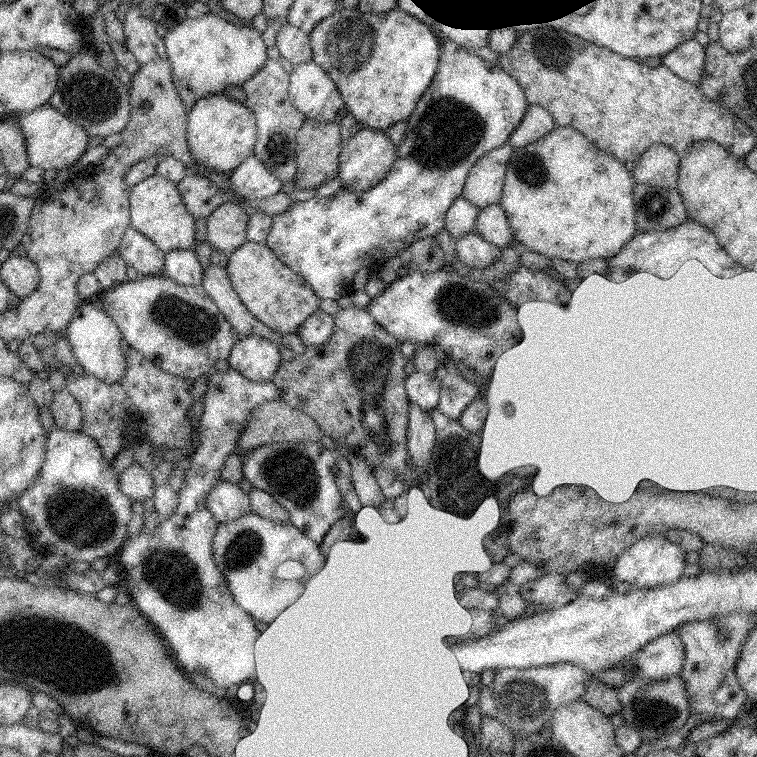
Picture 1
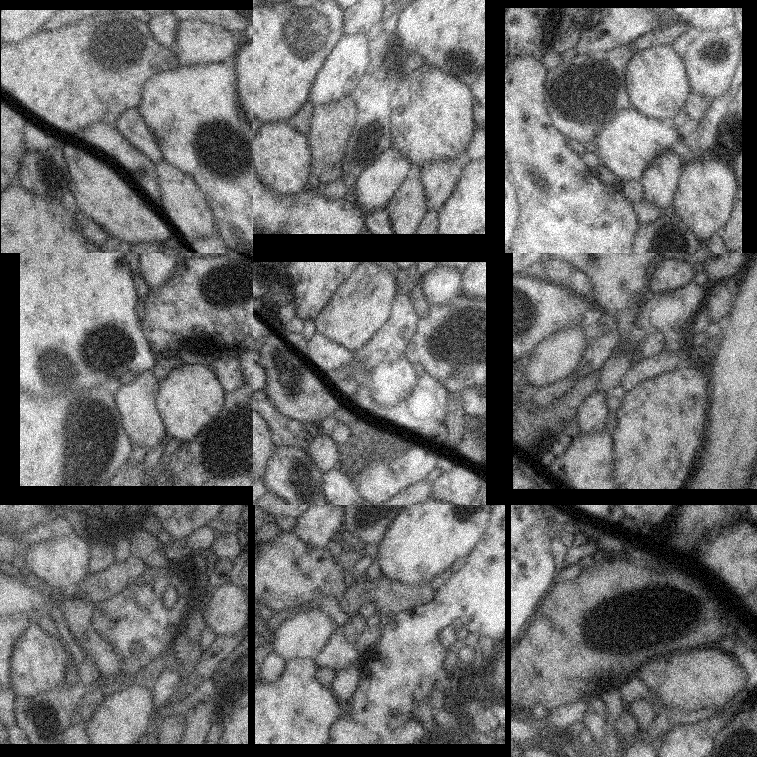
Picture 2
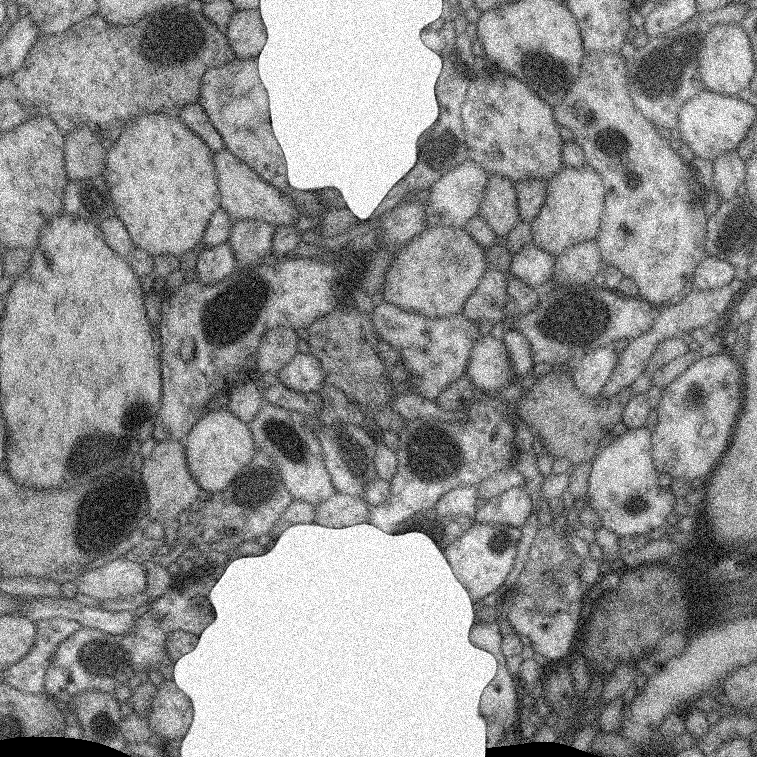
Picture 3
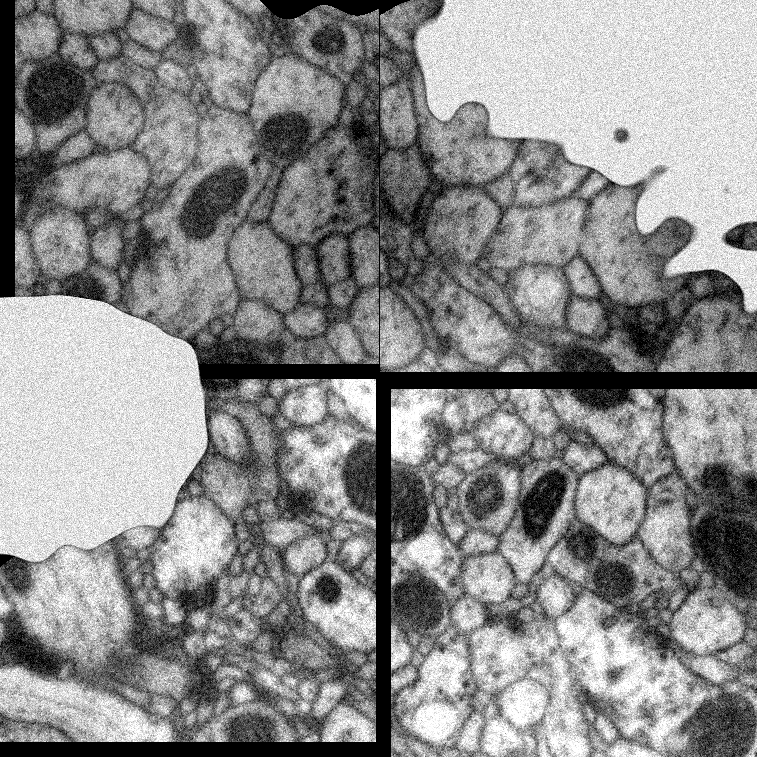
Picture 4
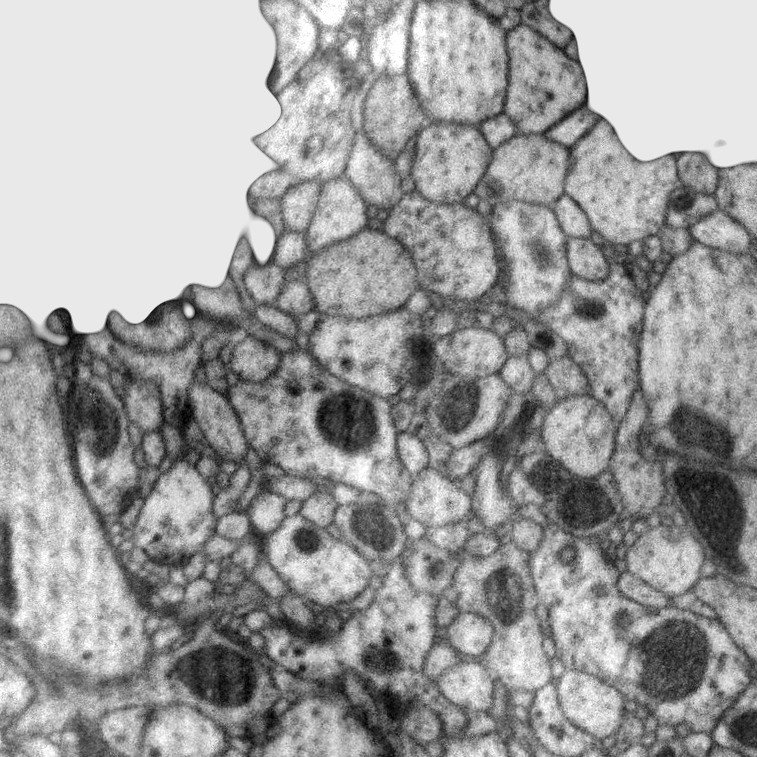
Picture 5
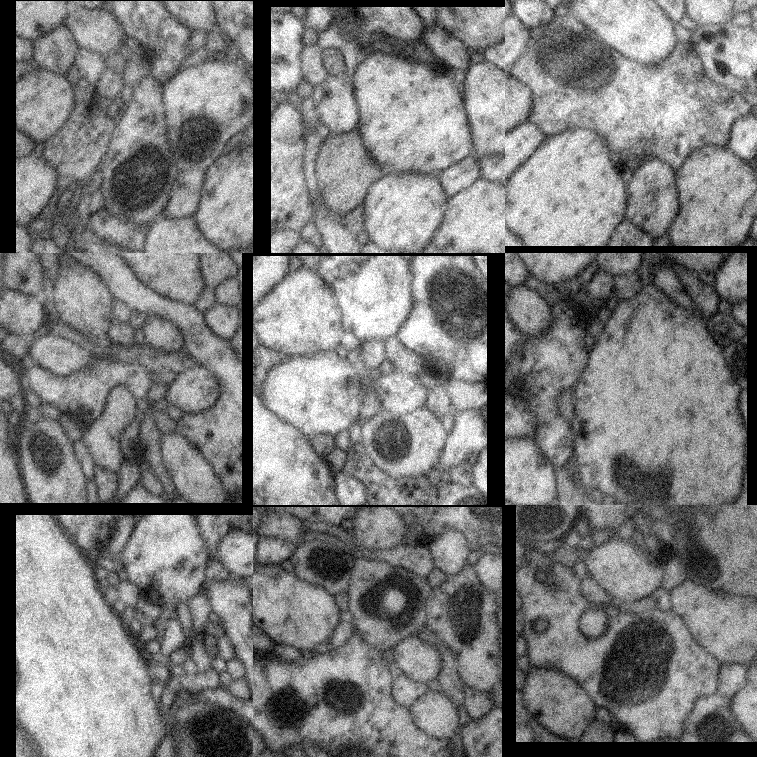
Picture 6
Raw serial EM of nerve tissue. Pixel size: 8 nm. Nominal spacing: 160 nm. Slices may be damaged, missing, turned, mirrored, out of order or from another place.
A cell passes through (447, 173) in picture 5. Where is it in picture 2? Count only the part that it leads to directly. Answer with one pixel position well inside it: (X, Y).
(281, 159)

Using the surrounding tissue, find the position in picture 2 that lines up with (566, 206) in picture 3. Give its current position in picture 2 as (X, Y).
(468, 200)

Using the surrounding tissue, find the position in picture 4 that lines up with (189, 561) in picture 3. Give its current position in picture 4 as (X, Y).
(643, 611)

